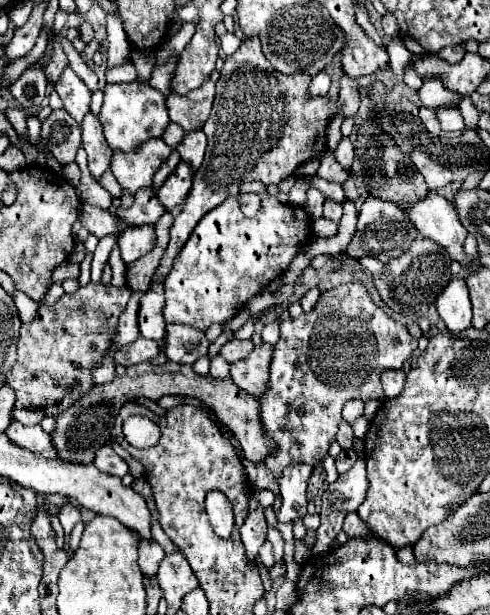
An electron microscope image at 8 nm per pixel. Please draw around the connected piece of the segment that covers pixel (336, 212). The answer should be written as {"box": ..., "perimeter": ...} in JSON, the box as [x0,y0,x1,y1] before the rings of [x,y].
{"box":[323,198,343,222],"perimeter":[[[327,198],[323,206],[323,217],[339,222],[342,215],[343,205]]]}

